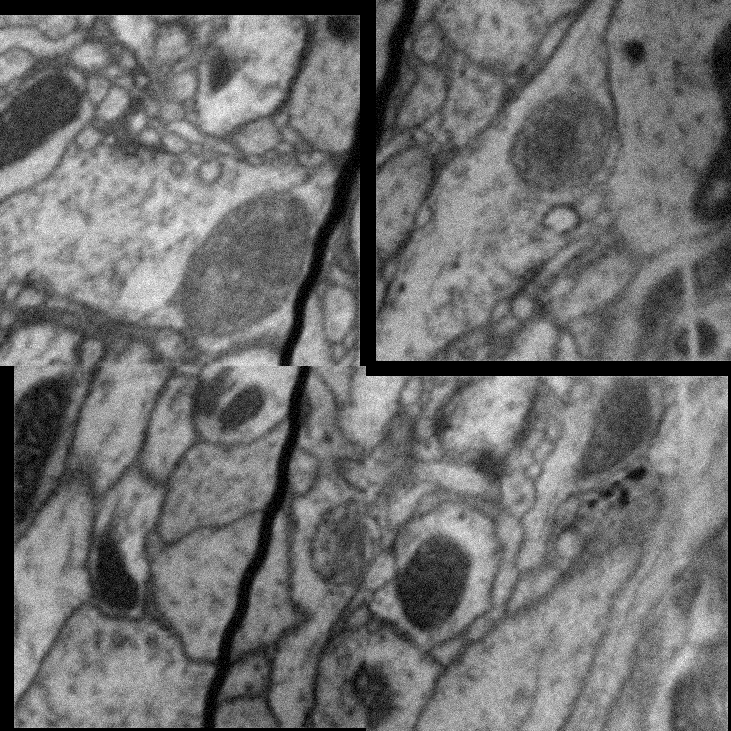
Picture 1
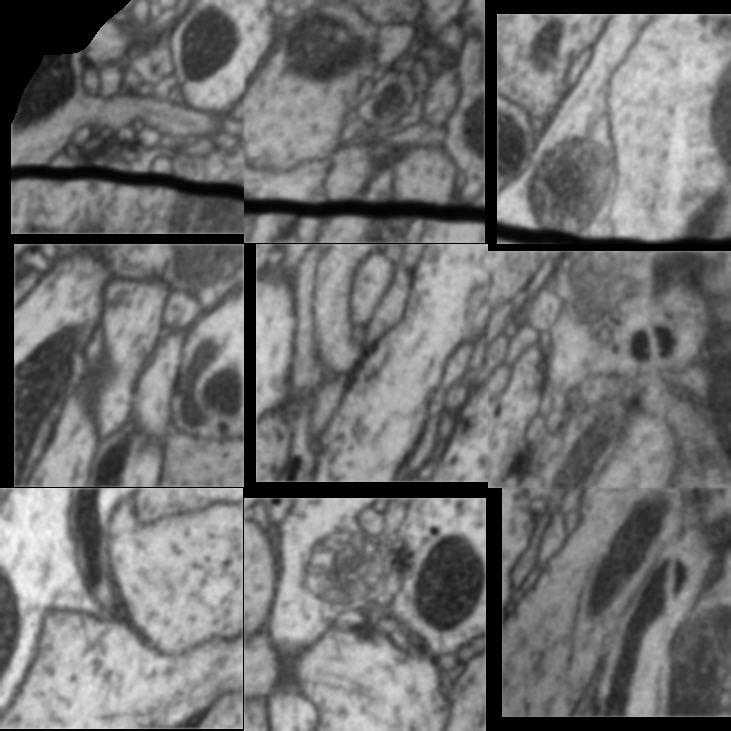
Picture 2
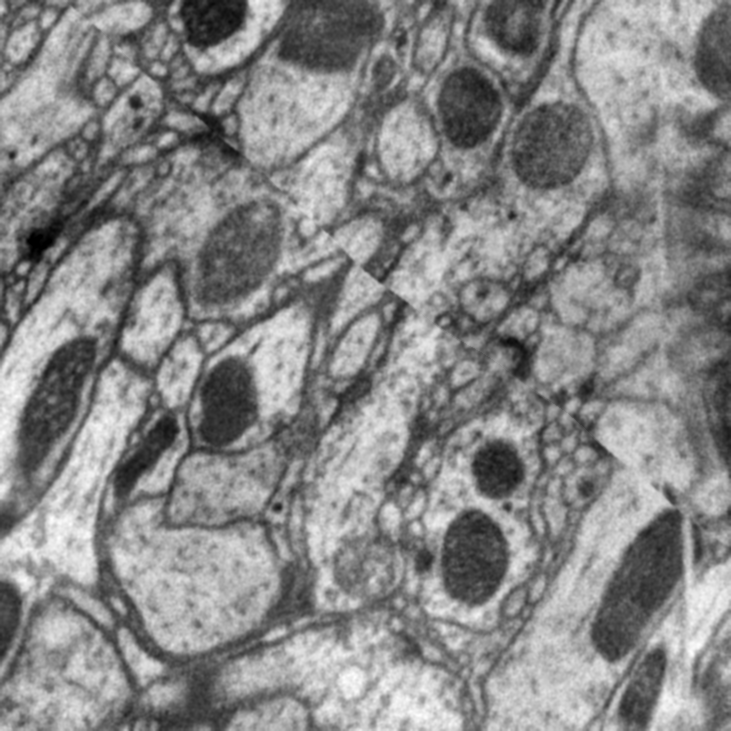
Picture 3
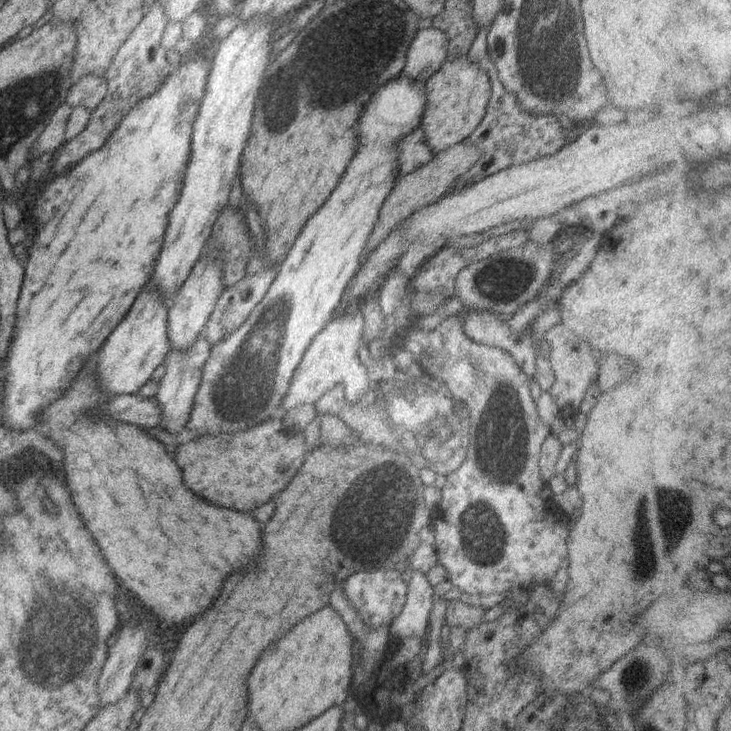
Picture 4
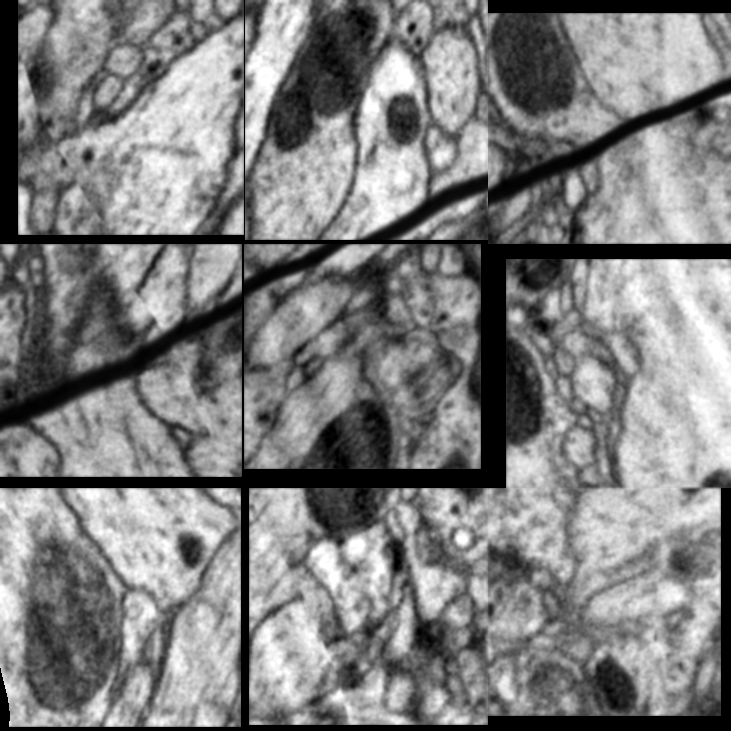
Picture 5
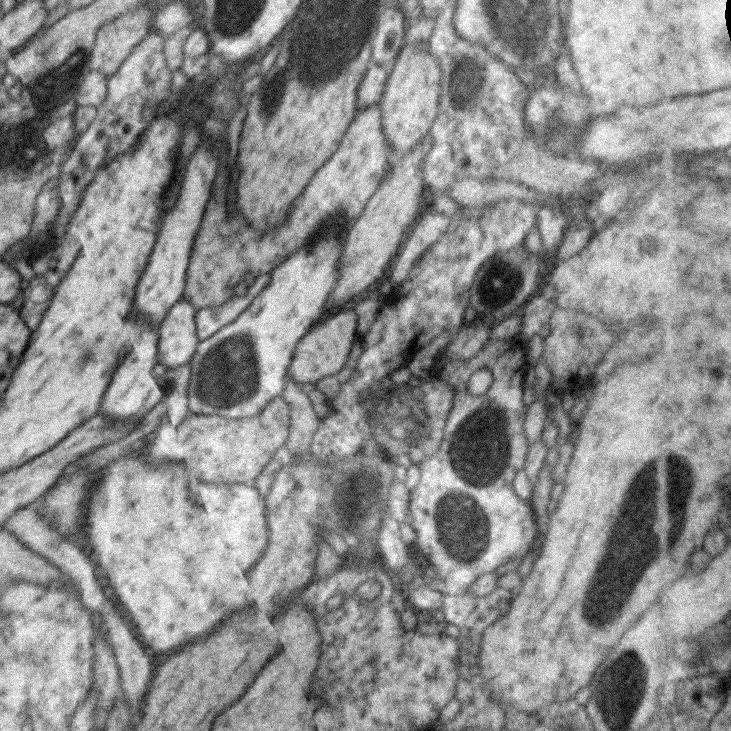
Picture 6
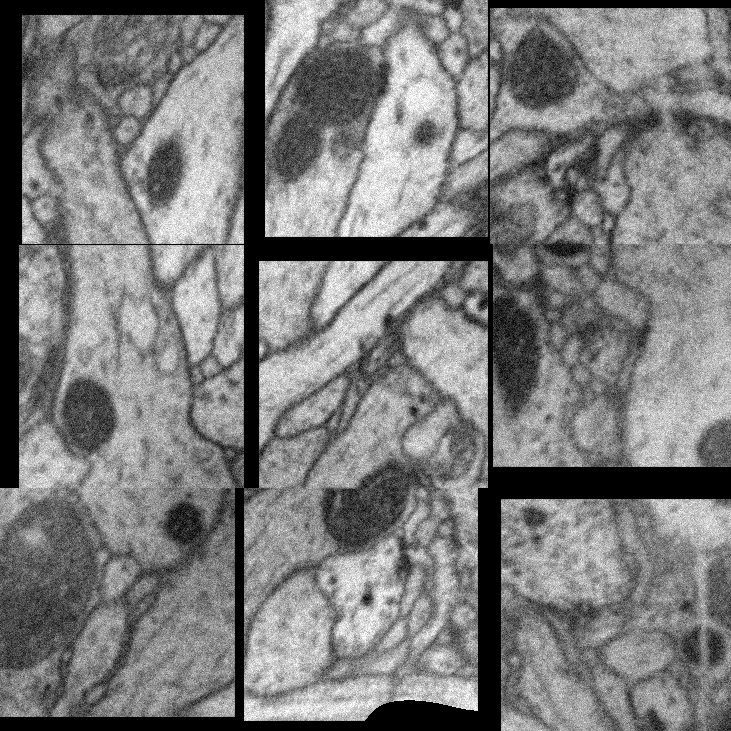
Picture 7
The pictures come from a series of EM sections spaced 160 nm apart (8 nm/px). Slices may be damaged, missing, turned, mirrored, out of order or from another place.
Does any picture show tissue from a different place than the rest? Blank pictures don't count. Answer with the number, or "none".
none

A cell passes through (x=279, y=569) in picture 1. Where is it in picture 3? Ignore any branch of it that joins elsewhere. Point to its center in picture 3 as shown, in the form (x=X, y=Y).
(x=196, y=590)

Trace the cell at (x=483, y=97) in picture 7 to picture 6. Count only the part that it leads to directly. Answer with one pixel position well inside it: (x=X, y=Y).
(x=410, y=103)

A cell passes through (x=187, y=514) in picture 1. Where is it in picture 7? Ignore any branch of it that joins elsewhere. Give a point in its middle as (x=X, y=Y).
(x=275, y=485)

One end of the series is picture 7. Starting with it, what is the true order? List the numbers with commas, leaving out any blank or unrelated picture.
7, 5, 4, 6, 3, 2, 1

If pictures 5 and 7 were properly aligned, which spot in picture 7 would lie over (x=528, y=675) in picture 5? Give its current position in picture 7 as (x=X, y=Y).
(x=571, y=702)

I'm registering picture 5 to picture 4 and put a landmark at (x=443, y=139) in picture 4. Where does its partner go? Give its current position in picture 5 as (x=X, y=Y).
(x=439, y=136)

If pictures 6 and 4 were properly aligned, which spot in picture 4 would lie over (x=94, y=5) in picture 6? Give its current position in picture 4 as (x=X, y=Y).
(x=82, y=8)

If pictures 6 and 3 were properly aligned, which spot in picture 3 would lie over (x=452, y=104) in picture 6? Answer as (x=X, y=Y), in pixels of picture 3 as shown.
(x=452, y=131)

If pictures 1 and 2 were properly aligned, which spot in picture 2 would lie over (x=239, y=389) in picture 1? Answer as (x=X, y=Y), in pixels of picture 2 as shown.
(x=211, y=381)

